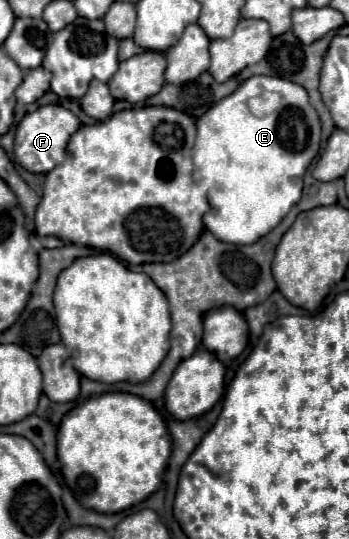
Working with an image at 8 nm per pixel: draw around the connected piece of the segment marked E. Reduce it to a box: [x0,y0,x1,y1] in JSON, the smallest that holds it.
[193,75,321,245]

